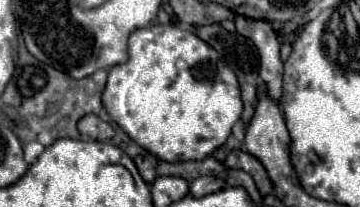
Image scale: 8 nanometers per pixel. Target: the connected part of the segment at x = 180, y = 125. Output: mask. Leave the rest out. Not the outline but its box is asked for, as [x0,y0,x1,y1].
[102,25,242,161]

